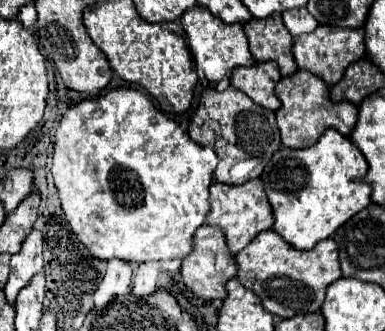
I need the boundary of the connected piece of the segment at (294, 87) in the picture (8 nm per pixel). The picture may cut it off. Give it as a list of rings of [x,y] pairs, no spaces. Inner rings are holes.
[[[298,70],[292,76],[286,76],[278,82],[276,94],[282,102],[282,108],[276,112],[278,128],[282,134],[282,144],[288,148],[306,148],[318,142],[318,138],[324,134],[326,128],[338,128],[342,134],[352,134],[358,118],[358,106],[352,102],[340,102],[334,104],[332,110],[328,108],[330,102],[330,86],[322,82],[322,78],[316,78],[308,70]],[[328,104],[328,106],[324,106]]]

